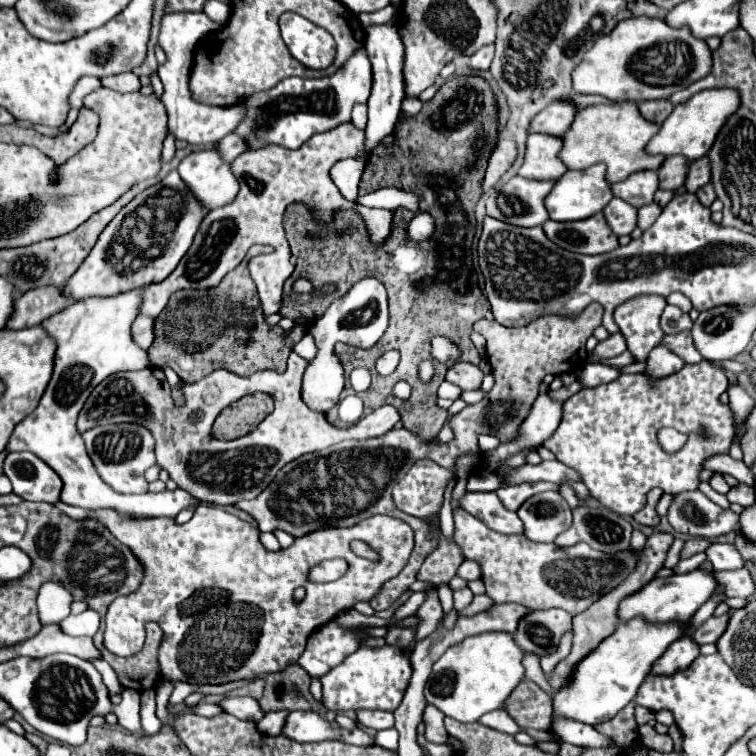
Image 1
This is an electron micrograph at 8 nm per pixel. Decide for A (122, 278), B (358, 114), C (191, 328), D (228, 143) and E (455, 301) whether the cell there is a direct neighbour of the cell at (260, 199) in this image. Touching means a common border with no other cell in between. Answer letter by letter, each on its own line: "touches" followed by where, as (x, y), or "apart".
A: touches (183, 256)
B: touches (355, 126)
C: touches (214, 285)
D: touches (239, 155)
E: touches (366, 225)

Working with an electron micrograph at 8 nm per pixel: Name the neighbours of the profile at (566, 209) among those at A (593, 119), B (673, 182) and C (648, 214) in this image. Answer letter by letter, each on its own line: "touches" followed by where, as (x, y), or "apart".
A: touches (593, 165)
B: apart
C: apart

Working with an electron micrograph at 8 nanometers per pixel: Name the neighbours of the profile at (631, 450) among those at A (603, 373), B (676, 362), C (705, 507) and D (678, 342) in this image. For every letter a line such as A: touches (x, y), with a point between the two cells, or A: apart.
A: touches (602, 383)
B: touches (666, 375)
C: touches (684, 490)
D: touches (695, 363)

